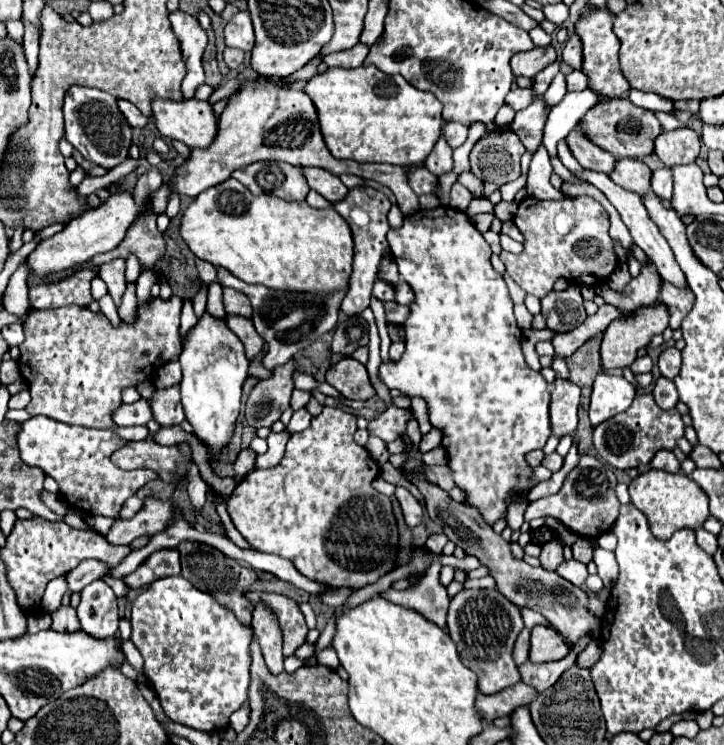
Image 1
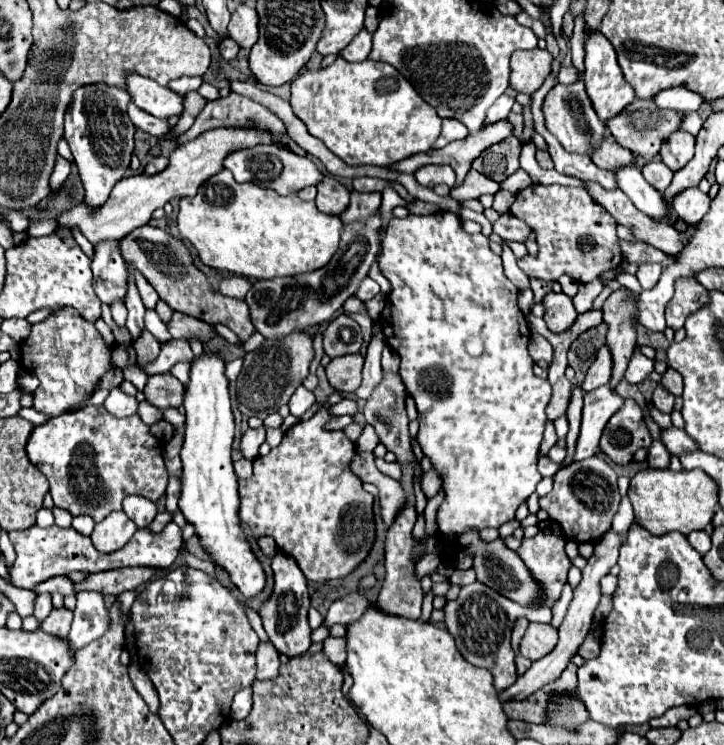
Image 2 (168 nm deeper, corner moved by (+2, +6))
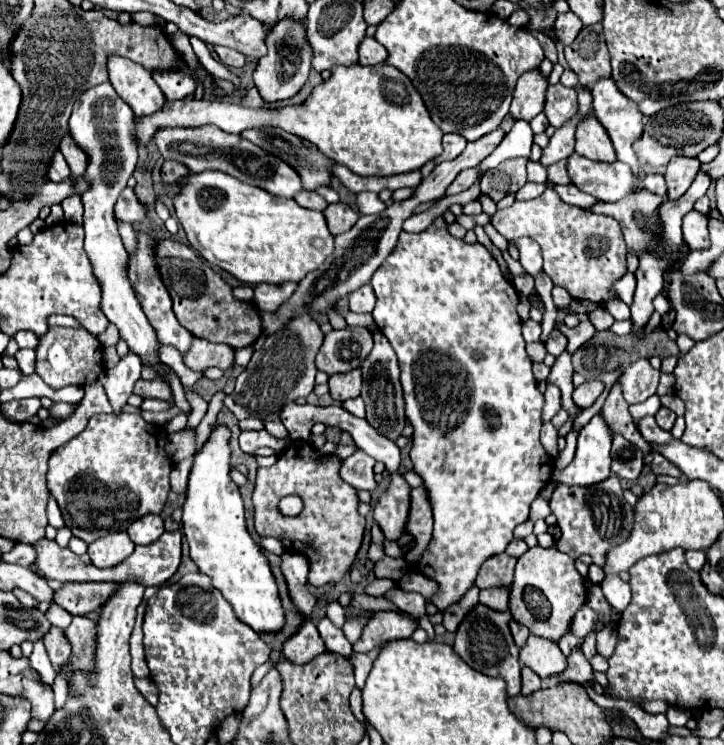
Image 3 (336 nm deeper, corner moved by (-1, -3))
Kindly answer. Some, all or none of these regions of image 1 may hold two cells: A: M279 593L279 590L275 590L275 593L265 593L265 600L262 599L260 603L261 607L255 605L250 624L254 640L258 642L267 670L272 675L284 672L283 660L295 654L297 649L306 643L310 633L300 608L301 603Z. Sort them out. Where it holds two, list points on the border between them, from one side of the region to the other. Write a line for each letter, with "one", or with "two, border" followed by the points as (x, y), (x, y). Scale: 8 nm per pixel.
A: two, border (262, 601), (274, 615), (278, 628), (281, 631), (281, 651), (284, 657)

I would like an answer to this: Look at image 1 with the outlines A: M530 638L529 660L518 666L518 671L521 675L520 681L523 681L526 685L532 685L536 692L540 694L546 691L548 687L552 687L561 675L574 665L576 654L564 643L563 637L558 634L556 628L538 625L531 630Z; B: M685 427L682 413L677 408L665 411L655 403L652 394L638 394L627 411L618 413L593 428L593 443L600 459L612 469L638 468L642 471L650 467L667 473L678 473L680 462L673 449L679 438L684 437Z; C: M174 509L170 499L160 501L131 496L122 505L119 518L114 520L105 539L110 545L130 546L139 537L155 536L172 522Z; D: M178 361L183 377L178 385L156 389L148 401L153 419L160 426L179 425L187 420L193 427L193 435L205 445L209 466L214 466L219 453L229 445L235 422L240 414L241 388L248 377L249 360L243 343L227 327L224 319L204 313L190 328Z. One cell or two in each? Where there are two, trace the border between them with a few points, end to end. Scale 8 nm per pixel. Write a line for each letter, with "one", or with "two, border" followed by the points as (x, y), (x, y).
A: two, border (571, 651), (558, 660), (546, 662), (533, 662), (529, 660)
B: two, border (672, 450), (659, 450), (649, 461), (649, 466)
C: two, border (144, 499), (142, 508), (135, 514), (129, 518), (119, 518)
D: two, border (178, 384), (180, 402), (186, 419)

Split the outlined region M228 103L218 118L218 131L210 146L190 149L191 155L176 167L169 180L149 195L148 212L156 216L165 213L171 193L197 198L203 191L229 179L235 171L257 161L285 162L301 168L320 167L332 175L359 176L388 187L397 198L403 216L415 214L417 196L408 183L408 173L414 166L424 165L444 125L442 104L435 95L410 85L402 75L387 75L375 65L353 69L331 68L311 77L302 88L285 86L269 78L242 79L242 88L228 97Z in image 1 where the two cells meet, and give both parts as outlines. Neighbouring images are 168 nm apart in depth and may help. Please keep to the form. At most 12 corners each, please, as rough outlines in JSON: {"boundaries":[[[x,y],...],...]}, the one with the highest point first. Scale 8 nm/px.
{"boundaries":[[[375,65],[303,83],[338,160],[424,165],[435,95]],[[242,79],[215,139],[149,195],[197,198],[257,161],[372,179],[415,214],[413,167],[335,159],[301,87]]]}

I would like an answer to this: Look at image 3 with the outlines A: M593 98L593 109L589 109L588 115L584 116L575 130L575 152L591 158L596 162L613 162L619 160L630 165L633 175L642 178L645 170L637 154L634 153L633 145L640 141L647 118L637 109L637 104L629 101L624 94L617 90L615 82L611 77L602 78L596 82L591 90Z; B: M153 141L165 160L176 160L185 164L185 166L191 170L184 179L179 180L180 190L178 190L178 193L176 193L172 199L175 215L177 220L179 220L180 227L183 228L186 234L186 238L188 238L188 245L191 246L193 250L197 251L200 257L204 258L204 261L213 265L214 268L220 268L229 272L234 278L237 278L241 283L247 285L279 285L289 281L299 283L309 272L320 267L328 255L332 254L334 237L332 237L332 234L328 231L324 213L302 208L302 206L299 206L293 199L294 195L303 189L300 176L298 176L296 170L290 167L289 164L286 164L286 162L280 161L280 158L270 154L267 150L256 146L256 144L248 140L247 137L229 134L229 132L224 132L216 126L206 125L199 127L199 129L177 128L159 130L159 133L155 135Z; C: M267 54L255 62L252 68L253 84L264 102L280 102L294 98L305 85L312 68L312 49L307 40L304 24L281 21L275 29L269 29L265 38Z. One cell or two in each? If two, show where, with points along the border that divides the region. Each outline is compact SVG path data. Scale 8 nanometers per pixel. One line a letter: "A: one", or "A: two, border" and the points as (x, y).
A: two, border (593, 109), (593, 114), (612, 142), (617, 158)
B: two, border (191, 172), (204, 169), (224, 171), (277, 197), (292, 198)
C: one

